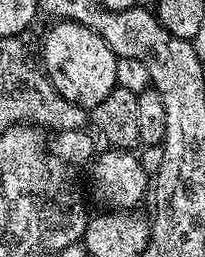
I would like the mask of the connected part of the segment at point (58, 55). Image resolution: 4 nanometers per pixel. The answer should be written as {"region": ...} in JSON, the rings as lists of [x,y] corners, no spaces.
{"region":[[[57,21],[52,25],[54,27],[46,33],[45,40],[41,43],[40,66],[43,68],[43,74],[49,84],[67,101],[77,107],[92,109],[117,86],[117,54],[110,49],[107,41],[103,41],[103,37],[99,37],[99,33],[87,29],[82,23]]]}

